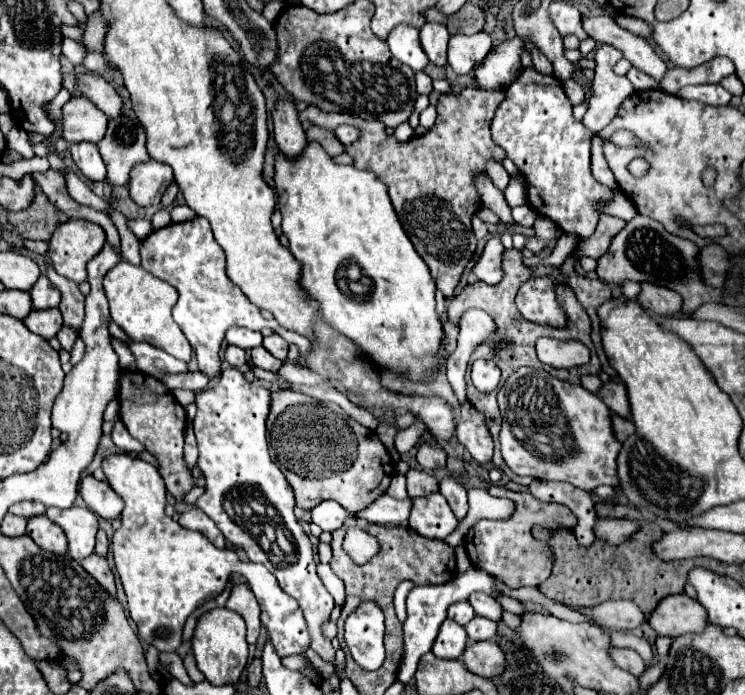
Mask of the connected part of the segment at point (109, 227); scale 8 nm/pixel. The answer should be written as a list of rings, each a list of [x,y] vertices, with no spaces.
[[[54,170],[32,172],[32,178],[42,188],[42,192],[48,196],[48,200],[60,212],[64,212],[68,218],[82,218],[82,220],[92,220],[92,222],[100,224],[104,228],[104,232],[106,232],[108,242],[112,246],[120,246],[120,240],[118,240],[120,236],[118,236],[118,230],[112,224],[112,220],[106,214],[102,214],[102,212],[98,212],[98,210],[90,208],[90,206],[82,206],[76,200],[72,200],[70,194],[64,188],[64,178],[58,172],[54,172]]]

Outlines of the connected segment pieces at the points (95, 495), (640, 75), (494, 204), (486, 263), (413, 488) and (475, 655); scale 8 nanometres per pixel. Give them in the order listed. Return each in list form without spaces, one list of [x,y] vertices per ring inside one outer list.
[[[86,476],[80,482],[80,494],[82,494],[84,502],[88,504],[88,508],[106,520],[118,518],[124,508],[122,498],[110,488],[110,484],[100,482],[94,476]]]
[[[630,68],[628,70],[628,80],[632,82],[632,86],[636,88],[636,90],[650,90],[650,88],[656,88],[656,80],[652,80],[652,76],[648,76],[646,72],[640,72],[638,68]]]
[[[476,174],[474,176],[474,188],[478,188],[478,194],[480,194],[480,200],[482,200],[482,206],[490,208],[498,218],[500,222],[504,224],[514,224],[512,220],[512,214],[510,214],[510,206],[502,194],[502,190],[498,190],[490,176],[488,174]]]
[[[490,238],[478,264],[474,266],[474,274],[486,284],[498,284],[504,276],[502,254],[504,254],[504,246],[502,246],[500,238]]]
[[[408,470],[406,478],[408,478],[408,496],[410,498],[428,496],[438,490],[438,480],[422,470]]]
[[[490,640],[472,642],[468,650],[462,654],[462,662],[466,664],[470,672],[474,672],[476,676],[484,676],[484,678],[500,676],[500,672],[504,672],[506,668],[504,652],[500,650],[496,642],[490,642]]]

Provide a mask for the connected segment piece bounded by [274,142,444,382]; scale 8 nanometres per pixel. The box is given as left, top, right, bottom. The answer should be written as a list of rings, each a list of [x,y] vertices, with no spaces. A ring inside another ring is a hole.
[[[308,142],[294,160],[276,154],[274,184],[278,208],[282,212],[282,230],[290,240],[290,252],[302,264],[302,288],[320,302],[320,316],[340,334],[354,340],[374,364],[406,372],[414,382],[424,380],[424,370],[442,366],[444,358],[438,356],[438,350],[444,330],[440,316],[436,314],[436,286],[428,266],[414,252],[414,246],[394,212],[386,184],[372,172],[336,164],[320,144],[312,142]],[[352,264],[360,266],[362,272],[348,274],[346,270]]]

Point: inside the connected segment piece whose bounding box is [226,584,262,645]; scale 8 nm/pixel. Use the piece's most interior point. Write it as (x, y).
(241, 600)

